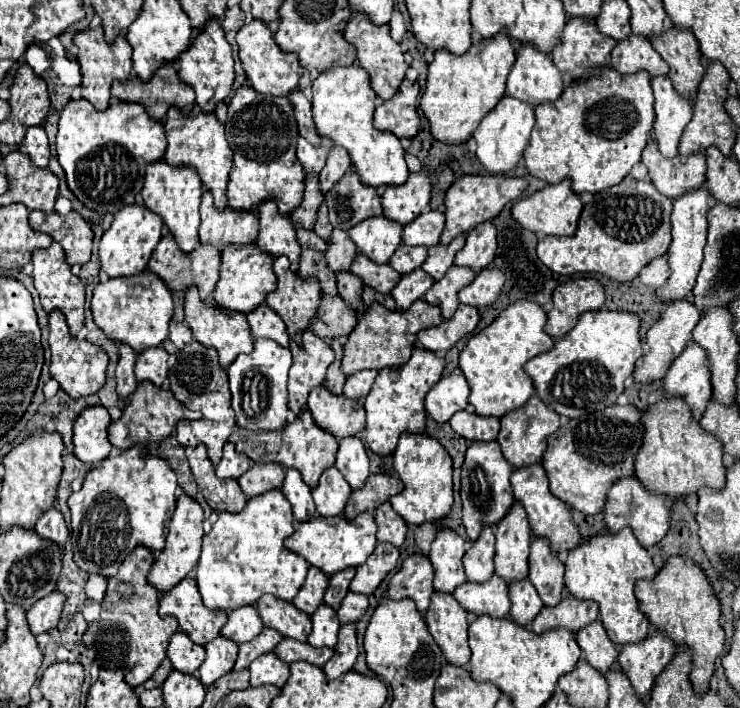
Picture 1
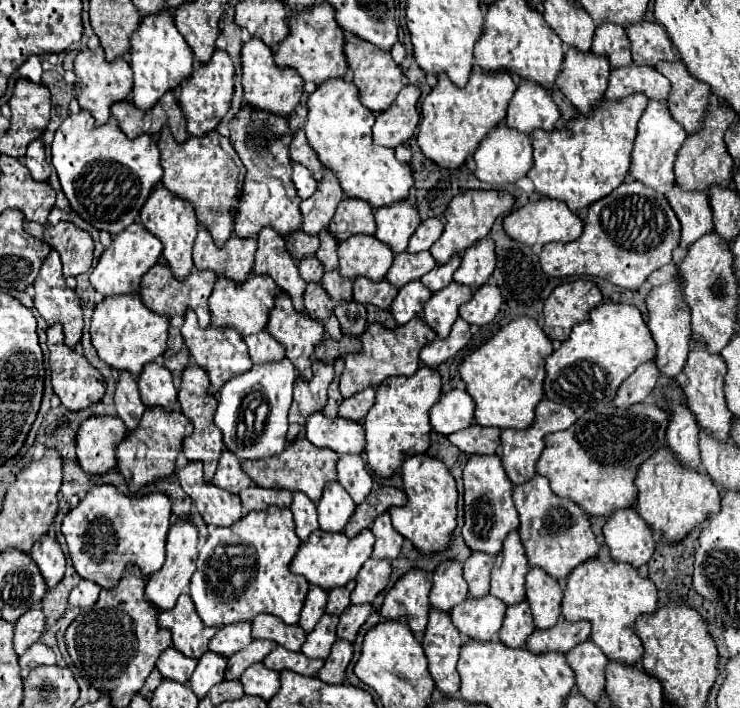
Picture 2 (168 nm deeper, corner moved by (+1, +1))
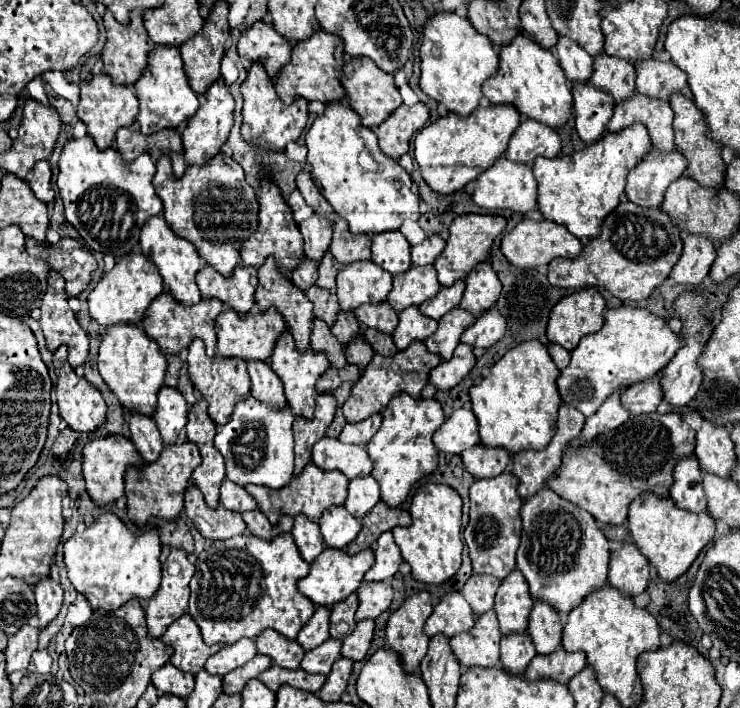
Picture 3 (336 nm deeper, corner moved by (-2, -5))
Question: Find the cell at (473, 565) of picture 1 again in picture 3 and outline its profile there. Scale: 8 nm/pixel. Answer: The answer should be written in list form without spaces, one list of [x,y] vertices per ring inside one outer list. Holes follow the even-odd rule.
[[[474,573],[466,581],[462,593],[476,615],[482,615],[494,607],[494,595],[496,595],[498,585],[500,585],[500,581],[496,577],[478,575],[478,573]]]

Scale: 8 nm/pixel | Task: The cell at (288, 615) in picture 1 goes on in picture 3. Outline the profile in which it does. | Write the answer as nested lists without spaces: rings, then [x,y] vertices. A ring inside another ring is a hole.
[[[262,631],[256,637],[256,647],[258,647],[258,653],[272,657],[274,665],[280,665],[286,669],[300,667],[300,661],[304,657],[304,649],[300,647],[298,641],[284,639],[284,635],[276,631]]]

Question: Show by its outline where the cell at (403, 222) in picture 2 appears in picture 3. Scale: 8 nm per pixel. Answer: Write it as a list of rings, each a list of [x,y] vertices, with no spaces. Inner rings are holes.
[[[384,231],[380,235],[372,235],[372,261],[376,261],[392,275],[398,275],[412,265],[410,243],[400,231]]]

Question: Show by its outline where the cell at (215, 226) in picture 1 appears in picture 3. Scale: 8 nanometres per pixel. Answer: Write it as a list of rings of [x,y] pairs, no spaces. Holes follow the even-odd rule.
[[[204,265],[196,273],[196,283],[202,297],[216,297],[244,315],[254,307],[254,291],[258,283],[256,273],[258,267],[238,265],[230,277],[224,277],[212,265]]]

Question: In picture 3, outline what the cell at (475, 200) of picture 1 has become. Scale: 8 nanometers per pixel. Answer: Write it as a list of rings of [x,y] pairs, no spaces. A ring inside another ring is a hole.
[[[480,213],[458,215],[450,225],[450,237],[446,241],[446,249],[434,261],[440,285],[452,285],[456,279],[466,279],[468,271],[478,261],[486,261],[494,237],[500,235],[504,227],[506,227],[506,219],[502,215],[480,215]]]

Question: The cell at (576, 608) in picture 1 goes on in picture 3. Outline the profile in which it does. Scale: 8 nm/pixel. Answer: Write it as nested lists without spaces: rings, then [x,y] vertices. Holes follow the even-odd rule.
[[[558,647],[554,653],[536,655],[526,667],[524,675],[528,675],[528,679],[538,679],[548,675],[562,679],[562,683],[568,683],[570,677],[576,675],[584,665],[586,665],[586,655],[582,651],[570,653],[564,647]]]

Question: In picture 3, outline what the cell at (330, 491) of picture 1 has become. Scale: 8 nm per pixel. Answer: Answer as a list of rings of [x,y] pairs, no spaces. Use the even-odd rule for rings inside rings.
[[[332,505],[328,507],[320,521],[318,521],[320,529],[322,529],[322,537],[324,543],[328,547],[336,547],[336,549],[344,549],[360,531],[362,523],[358,519],[354,519],[344,505]]]

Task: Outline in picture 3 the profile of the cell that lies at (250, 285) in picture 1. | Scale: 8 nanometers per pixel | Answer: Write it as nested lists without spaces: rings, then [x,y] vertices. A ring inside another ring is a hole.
[[[224,307],[224,311],[216,317],[216,335],[218,335],[218,353],[224,357],[242,357],[242,359],[262,359],[266,361],[268,355],[272,355],[272,347],[278,339],[278,335],[284,331],[286,323],[276,307],[268,307],[266,311],[250,311],[246,315],[240,315],[232,311],[230,307]]]

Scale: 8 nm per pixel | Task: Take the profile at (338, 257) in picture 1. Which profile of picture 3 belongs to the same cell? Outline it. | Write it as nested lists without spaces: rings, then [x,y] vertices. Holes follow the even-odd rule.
[[[338,311],[336,321],[330,329],[342,343],[348,343],[350,339],[354,339],[360,333],[360,325],[358,325],[352,311]]]

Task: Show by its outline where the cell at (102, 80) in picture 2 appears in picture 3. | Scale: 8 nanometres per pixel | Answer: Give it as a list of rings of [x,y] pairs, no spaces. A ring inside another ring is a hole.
[[[92,73],[88,85],[82,85],[80,103],[78,103],[78,117],[86,123],[88,135],[94,137],[96,145],[102,149],[112,145],[118,127],[130,127],[136,121],[138,99],[132,91],[132,85],[114,85],[106,73]]]

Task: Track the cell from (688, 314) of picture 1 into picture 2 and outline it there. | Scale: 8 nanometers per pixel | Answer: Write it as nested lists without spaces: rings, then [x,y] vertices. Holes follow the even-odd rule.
[[[653,361],[649,363],[643,363],[639,365],[623,383],[621,387],[617,389],[617,395],[615,399],[611,401],[613,407],[619,407],[619,409],[627,409],[629,405],[635,405],[635,403],[641,403],[657,385],[657,367]]]

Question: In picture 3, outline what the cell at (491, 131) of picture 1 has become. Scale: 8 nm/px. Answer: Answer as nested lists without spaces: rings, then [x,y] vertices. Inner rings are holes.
[[[500,155],[484,173],[478,175],[474,189],[474,203],[488,211],[512,209],[516,213],[526,213],[536,203],[536,179],[532,173],[532,165],[516,163],[510,161],[506,155]]]

